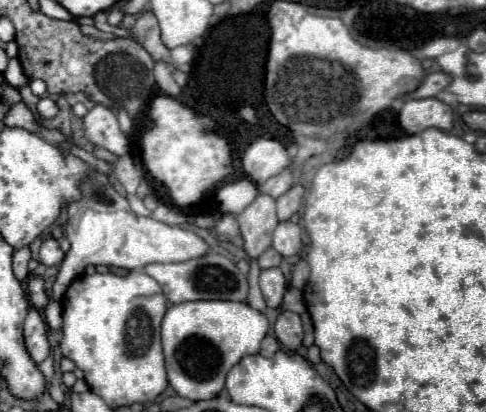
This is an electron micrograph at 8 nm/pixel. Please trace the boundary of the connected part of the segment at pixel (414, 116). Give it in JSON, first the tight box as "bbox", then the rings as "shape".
{"bbox":[399,97,453,133],"shape":[[[435,97],[407,99],[399,111],[399,123],[407,133],[419,133],[429,127],[449,131],[453,127],[453,111]]]}

